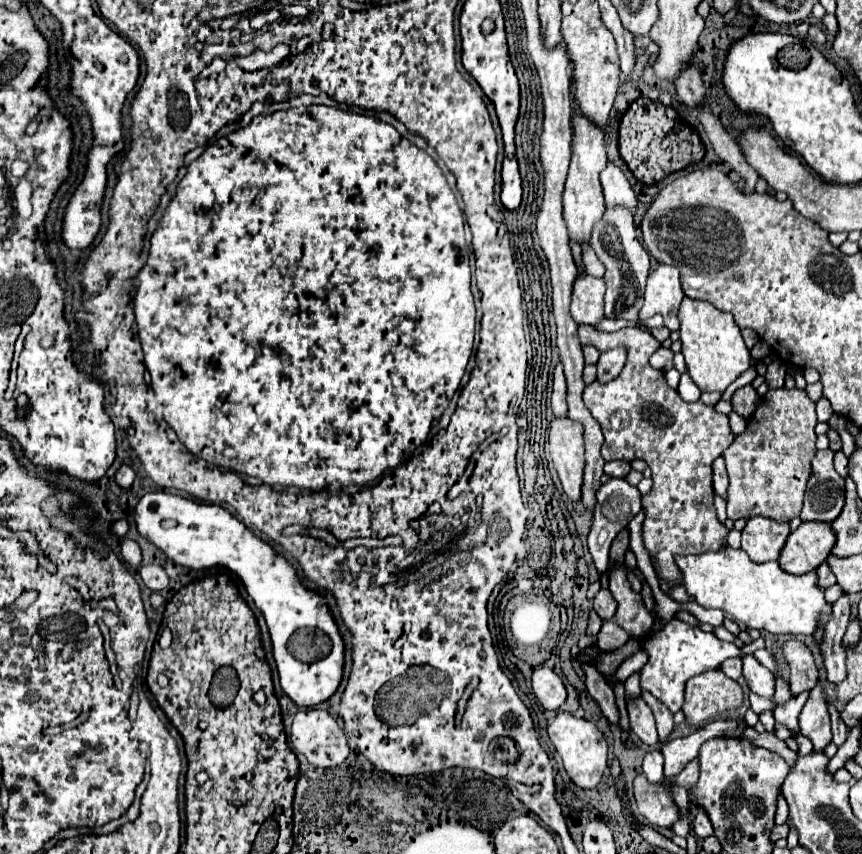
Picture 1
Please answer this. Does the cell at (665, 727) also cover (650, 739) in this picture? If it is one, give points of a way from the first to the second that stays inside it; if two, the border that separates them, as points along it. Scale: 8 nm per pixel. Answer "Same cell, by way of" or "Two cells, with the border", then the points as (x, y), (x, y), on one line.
Two cells, with the border (641, 696), (646, 701), (646, 704), (650, 706), (653, 715), (655, 716), (655, 723), (657, 726), (659, 740)

